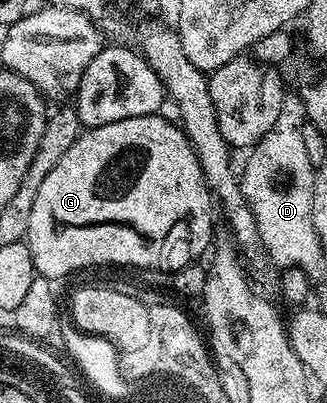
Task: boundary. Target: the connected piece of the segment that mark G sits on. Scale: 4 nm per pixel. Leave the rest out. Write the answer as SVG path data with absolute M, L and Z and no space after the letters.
M161 113L132 116L128 120L116 120L112 124L91 126L78 137L76 144L72 144L72 148L68 148L68 152L58 156L52 172L48 172L48 176L44 176L44 184L40 184L40 188L36 192L36 200L32 204L32 217L28 219L28 232L24 239L32 252L34 269L41 277L59 280L58 278L64 277L65 274L70 274L73 270L82 270L85 266L154 268L159 265L157 262L161 260L170 238L172 241L178 242L181 238L190 237L190 258L194 260L201 259L201 254L206 249L208 249L207 251L211 249L210 233L214 230L214 218L210 215L212 195L202 175L200 160L196 156L192 144L187 140L181 125L177 121L169 122L168 119L162 117Z

